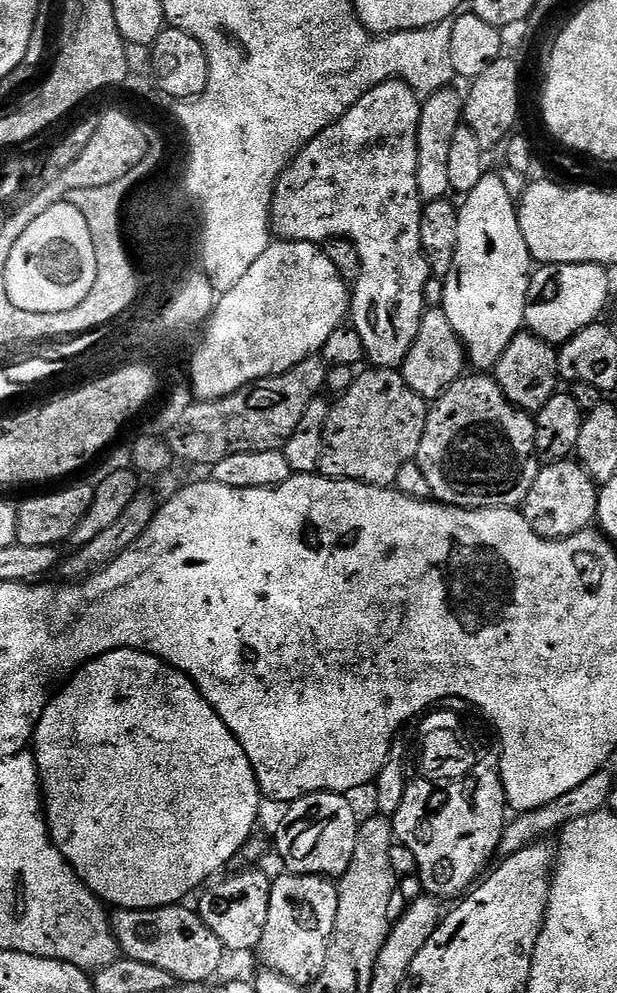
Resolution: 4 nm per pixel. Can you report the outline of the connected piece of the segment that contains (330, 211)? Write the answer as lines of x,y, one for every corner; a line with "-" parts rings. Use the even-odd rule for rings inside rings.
387,80
378,86
371,88
342,118
338,118
322,134
318,134
309,142
299,154
288,164
280,174
276,182
276,188
272,192
272,210
270,213
270,227
279,239
282,240
305,240
311,244
323,245
325,240
333,240
336,236
344,236
355,246
360,255
362,270
354,282
354,291
350,296
350,324
355,328
358,338
362,338
364,355
367,363
373,368
395,368
403,365
404,359
410,354
414,342
418,338
418,326
422,322
426,311
424,304
424,291
430,281
430,265
422,250
422,234
420,223
424,212
424,204
418,192
418,122
420,121
421,97
406,82
401,80

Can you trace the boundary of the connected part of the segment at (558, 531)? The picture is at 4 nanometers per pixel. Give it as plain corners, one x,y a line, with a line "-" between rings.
575,459
558,460
545,464
530,486
522,511
531,528
548,540
570,537
585,531
597,519
598,485
588,477
588,472

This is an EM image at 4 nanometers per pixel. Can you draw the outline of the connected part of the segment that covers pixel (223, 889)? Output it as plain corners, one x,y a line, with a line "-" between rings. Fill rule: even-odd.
260,866
244,867
248,868
242,869
241,872
229,871
213,879
199,893
201,896
198,913
201,920
214,932
229,953
259,949
262,930
266,930
266,913
270,910
273,877
256,868

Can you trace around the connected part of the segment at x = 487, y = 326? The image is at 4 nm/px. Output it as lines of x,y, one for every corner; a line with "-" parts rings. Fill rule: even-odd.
486,174
463,200
464,205
461,203
458,208
458,246
454,246
454,262
450,274
442,277
442,310
464,345
467,363
471,367
473,364
476,370
492,370
502,358
506,346
510,346
513,338
524,328
528,282
534,271
534,261
526,246
526,238
522,238
517,201
506,190
501,175

